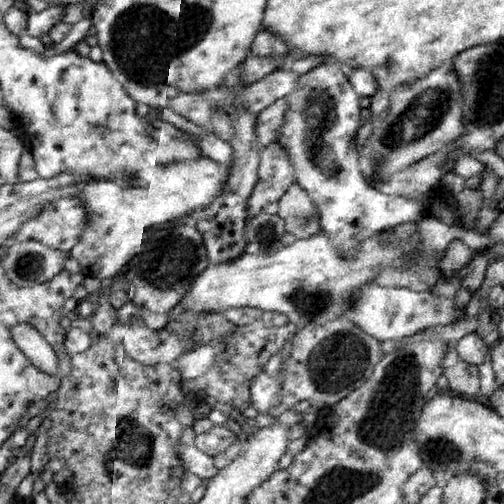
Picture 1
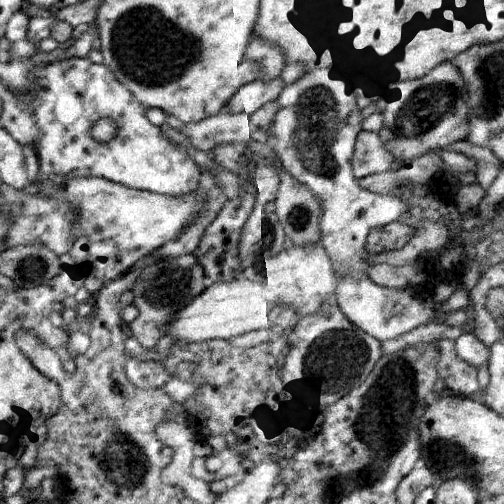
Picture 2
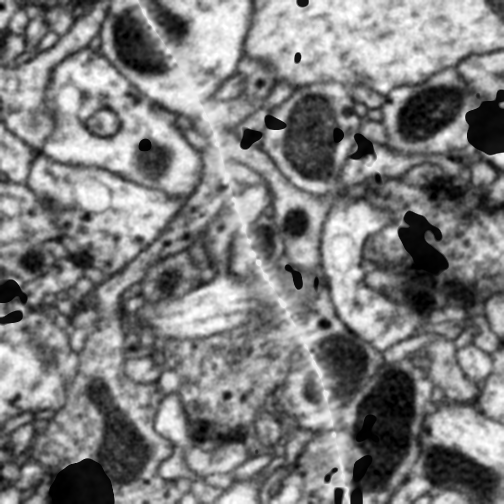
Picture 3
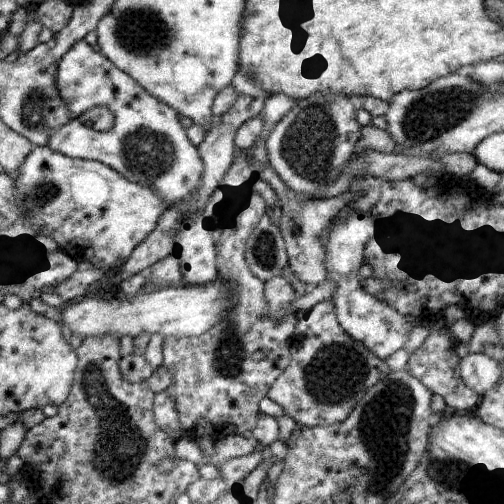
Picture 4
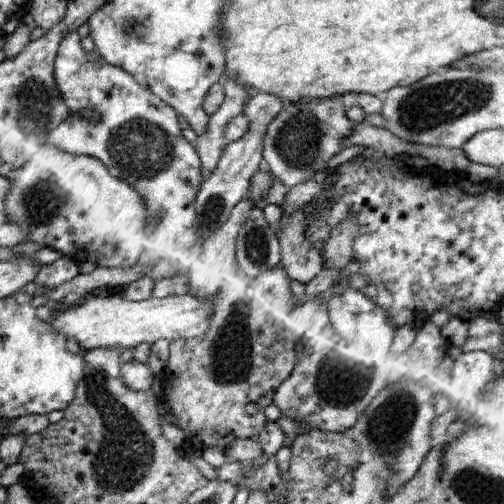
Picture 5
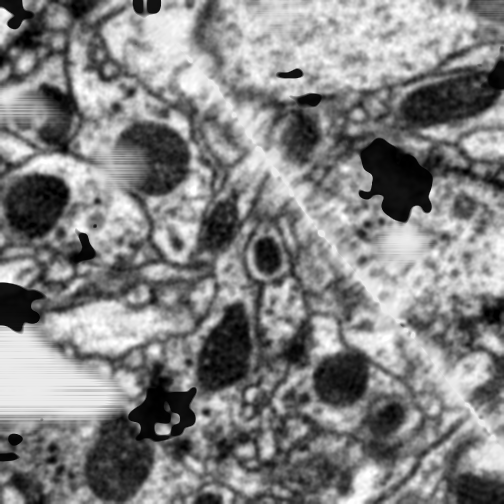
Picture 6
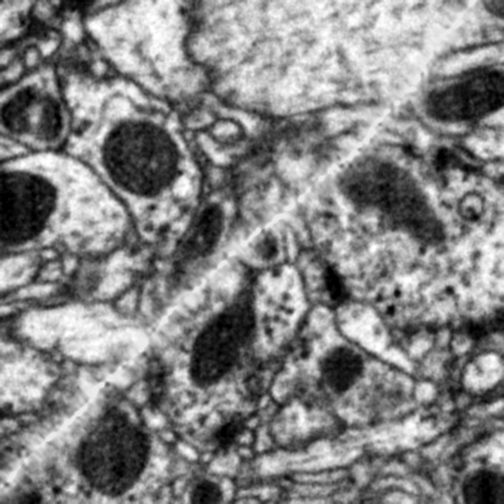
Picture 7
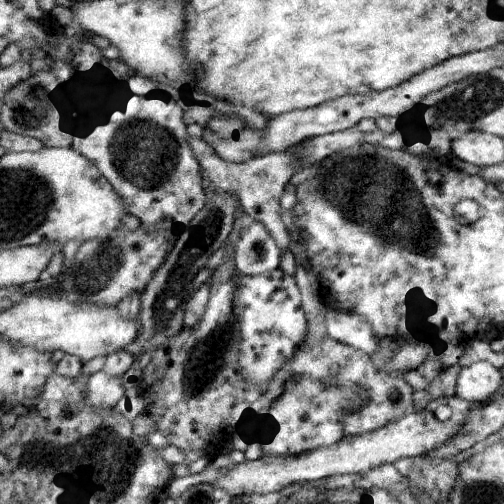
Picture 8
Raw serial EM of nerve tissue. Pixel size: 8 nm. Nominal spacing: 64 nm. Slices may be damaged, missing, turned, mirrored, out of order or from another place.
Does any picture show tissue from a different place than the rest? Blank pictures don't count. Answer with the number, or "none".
none

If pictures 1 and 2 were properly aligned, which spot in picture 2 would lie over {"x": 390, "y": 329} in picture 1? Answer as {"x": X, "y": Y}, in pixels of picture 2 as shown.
{"x": 388, "y": 328}

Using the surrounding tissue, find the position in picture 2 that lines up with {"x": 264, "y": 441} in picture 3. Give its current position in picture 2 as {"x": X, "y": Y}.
{"x": 263, "y": 448}

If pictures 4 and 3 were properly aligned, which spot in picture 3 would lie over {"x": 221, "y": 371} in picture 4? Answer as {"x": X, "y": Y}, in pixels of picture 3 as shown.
{"x": 223, "y": 377}

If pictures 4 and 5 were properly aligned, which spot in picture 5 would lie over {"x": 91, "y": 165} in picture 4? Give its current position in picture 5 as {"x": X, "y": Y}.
{"x": 84, "y": 162}

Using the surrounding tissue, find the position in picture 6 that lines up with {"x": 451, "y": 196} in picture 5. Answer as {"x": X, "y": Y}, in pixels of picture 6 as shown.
{"x": 453, "y": 194}

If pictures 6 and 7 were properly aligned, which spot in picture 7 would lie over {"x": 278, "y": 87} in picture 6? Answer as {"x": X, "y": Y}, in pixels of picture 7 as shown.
{"x": 278, "y": 99}

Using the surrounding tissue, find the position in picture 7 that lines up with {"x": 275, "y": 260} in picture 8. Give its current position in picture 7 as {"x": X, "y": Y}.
{"x": 279, "y": 254}

